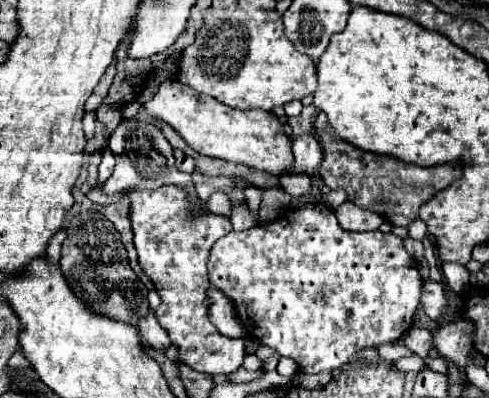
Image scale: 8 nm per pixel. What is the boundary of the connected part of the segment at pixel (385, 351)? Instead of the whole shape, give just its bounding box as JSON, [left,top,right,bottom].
[378,339,408,361]

